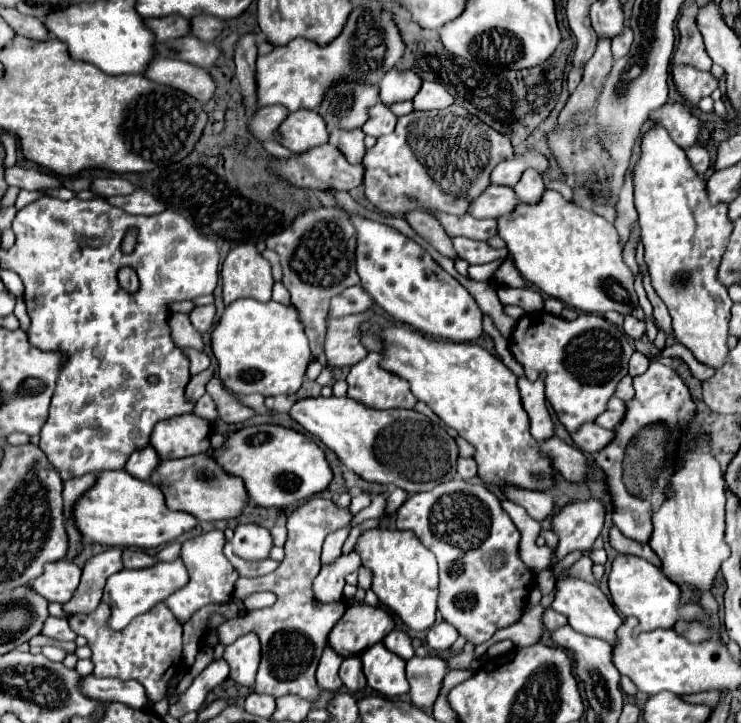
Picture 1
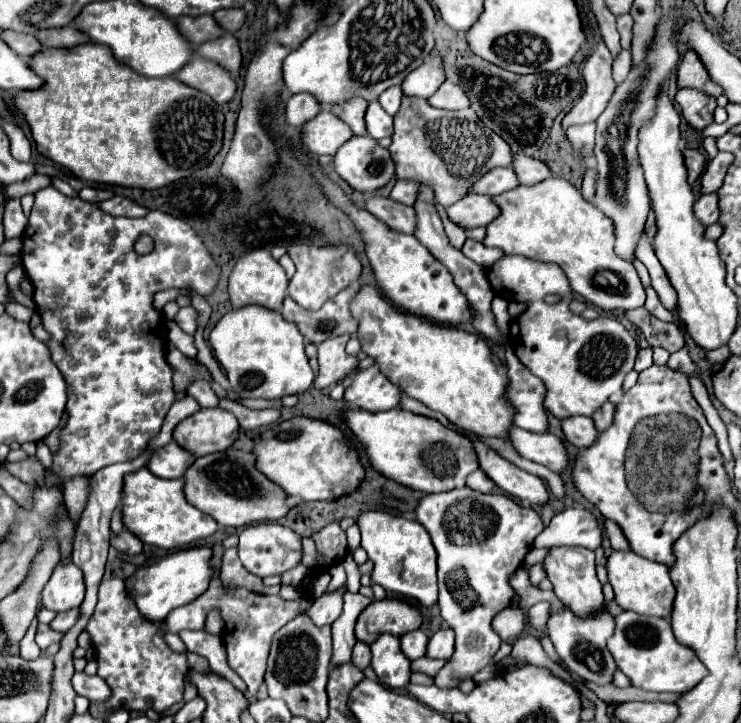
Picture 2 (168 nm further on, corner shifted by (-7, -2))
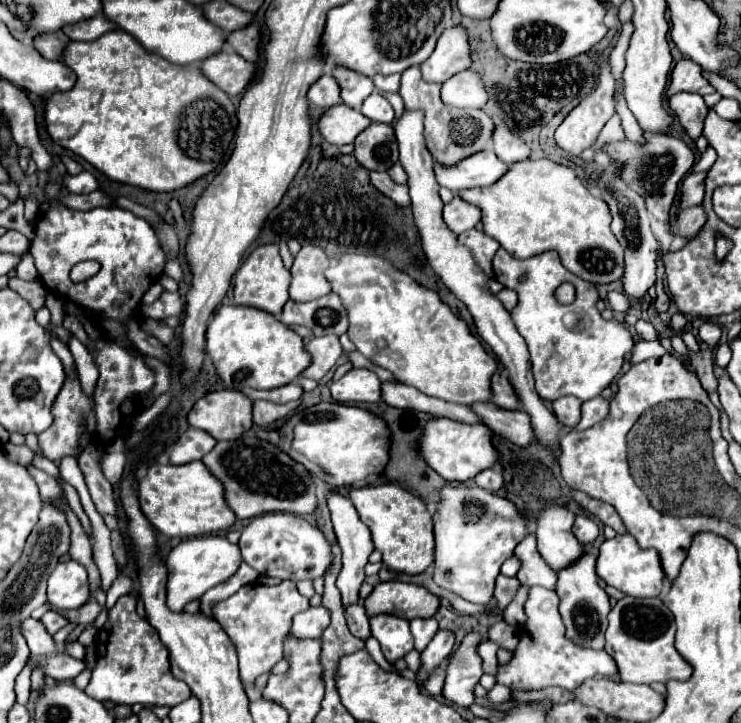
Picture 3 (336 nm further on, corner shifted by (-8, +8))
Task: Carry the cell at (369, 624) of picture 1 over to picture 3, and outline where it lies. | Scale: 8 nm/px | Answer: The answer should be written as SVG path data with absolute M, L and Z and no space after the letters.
M380 582L374 592L364 600L368 616L374 614L396 614L402 618L432 618L440 608L440 598L426 586L412 582Z

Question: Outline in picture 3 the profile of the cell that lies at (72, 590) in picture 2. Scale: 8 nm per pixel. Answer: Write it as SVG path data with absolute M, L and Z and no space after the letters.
M76 560L58 562L48 578L48 602L56 608L80 608L90 598L88 572Z

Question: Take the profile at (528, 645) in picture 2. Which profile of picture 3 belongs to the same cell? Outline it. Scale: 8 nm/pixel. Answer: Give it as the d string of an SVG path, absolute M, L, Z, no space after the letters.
M520 586L516 596L512 598L512 602L504 608L502 612L502 618L510 624L510 626L516 626L520 628L520 624L524 622L524 612L522 612L522 602L526 602L526 594L528 594L528 588L526 586Z

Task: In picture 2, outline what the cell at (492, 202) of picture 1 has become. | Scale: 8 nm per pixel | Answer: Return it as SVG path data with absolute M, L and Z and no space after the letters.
M469 194L465 200L447 208L449 220L461 228L477 228L487 226L501 214L501 208L493 202L491 196L485 194Z

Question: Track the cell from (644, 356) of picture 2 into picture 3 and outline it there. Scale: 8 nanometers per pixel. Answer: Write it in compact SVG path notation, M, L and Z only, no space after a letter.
M638 320L636 322L636 334L642 338L642 340L656 340L656 330L650 322L646 320Z

